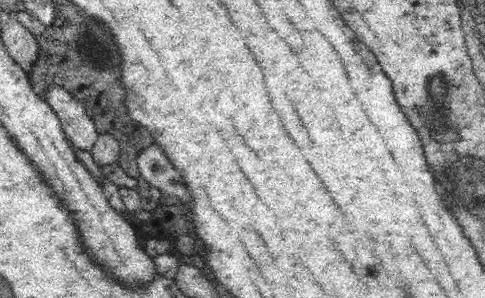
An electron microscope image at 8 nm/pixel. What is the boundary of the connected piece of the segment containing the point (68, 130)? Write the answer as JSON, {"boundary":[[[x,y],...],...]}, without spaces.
{"boundary":[[[58,85],[51,87],[51,90],[51,93],[45,95],[45,100],[59,118],[69,143],[91,152],[99,133],[94,126],[94,121],[87,115],[85,106],[73,99],[69,91]]]}

